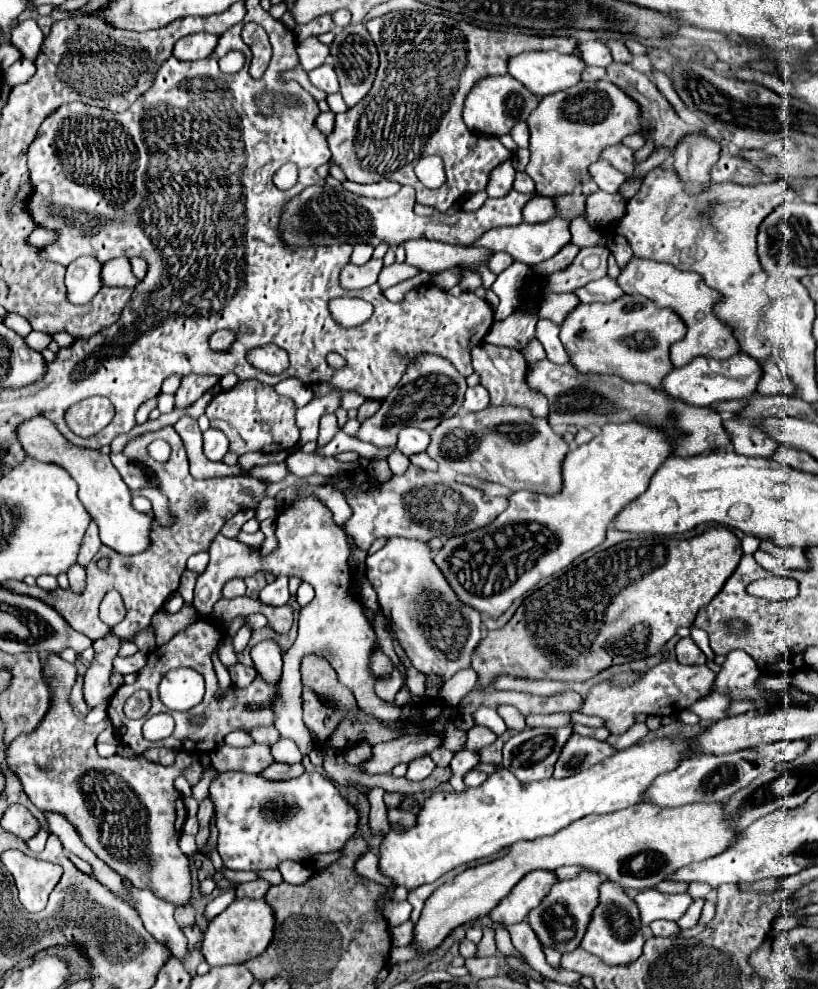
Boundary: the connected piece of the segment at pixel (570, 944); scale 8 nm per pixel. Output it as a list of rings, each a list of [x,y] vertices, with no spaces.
[[[584,871],[570,881],[558,881],[552,891],[542,899],[542,903],[530,911],[528,923],[534,929],[542,947],[556,949],[560,953],[570,953],[580,947],[580,941],[586,933],[586,925],[598,903],[598,887],[602,881],[604,879],[592,871]]]

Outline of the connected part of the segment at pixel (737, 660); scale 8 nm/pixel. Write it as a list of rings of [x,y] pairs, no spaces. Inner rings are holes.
[[[730,651],[722,671],[716,677],[716,687],[722,693],[728,693],[734,701],[742,699],[762,699],[768,697],[768,693],[762,693],[756,689],[756,679],[760,677],[760,669],[756,661],[746,651]]]

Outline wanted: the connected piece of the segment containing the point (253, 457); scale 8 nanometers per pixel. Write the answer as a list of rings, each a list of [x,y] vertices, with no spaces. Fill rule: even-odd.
[[[248,453],[238,459],[238,465],[244,475],[250,473],[250,469],[260,467],[260,465],[270,465],[270,463],[282,463],[288,457],[288,453],[276,453],[276,455],[260,455],[260,453]]]

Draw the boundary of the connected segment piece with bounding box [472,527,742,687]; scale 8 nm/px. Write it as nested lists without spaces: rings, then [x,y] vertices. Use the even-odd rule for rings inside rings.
[[[712,527],[706,533],[694,537],[694,539],[672,539],[672,537],[646,537],[646,539],[634,539],[634,541],[622,541],[606,551],[600,551],[596,555],[592,555],[590,559],[574,565],[572,569],[568,569],[564,575],[552,579],[548,585],[536,589],[534,593],[530,593],[528,597],[524,597],[524,601],[520,603],[520,607],[516,609],[516,613],[512,615],[512,619],[494,631],[488,631],[488,635],[482,639],[482,643],[478,643],[476,653],[472,653],[472,669],[478,673],[480,683],[484,687],[490,687],[492,679],[496,675],[514,675],[514,677],[532,677],[532,679],[554,679],[554,681],[586,681],[590,677],[594,677],[596,673],[600,673],[602,669],[608,669],[612,665],[622,665],[622,663],[630,663],[630,661],[638,661],[638,659],[646,659],[656,655],[668,639],[672,639],[676,635],[676,629],[680,627],[692,627],[696,613],[712,601],[712,597],[722,589],[722,585],[726,583],[726,579],[736,571],[738,563],[742,557],[742,547],[740,541],[736,539],[736,535],[726,529],[726,527]]]

